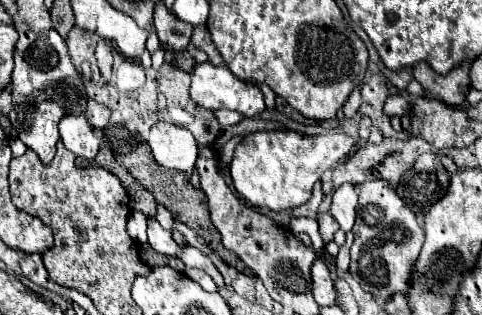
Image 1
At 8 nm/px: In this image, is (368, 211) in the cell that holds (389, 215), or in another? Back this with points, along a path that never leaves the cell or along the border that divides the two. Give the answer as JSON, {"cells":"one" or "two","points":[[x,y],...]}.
{"cells":"one","points":[[385,221]]}

